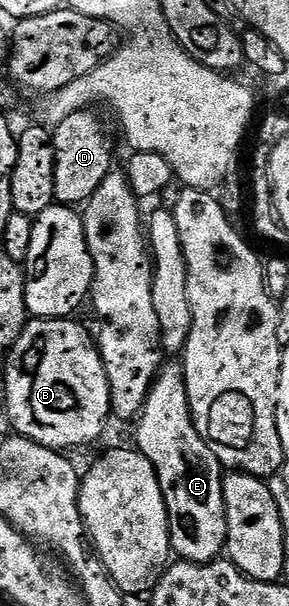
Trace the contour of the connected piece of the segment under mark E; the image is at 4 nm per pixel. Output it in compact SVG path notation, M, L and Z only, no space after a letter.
M172 361L161 367L134 426L135 446L149 459L160 479L168 510L171 550L181 560L190 563L211 563L213 559L221 558L228 542L224 507L225 472L194 425L184 368L179 362Z

